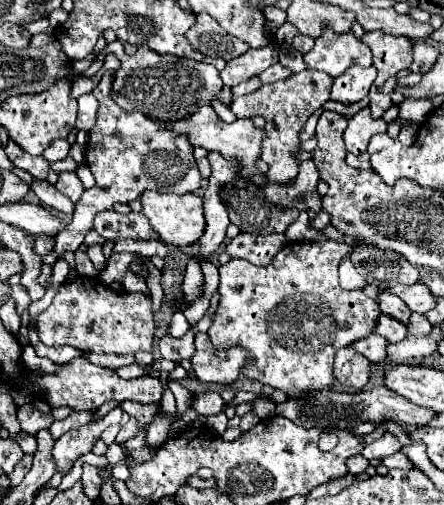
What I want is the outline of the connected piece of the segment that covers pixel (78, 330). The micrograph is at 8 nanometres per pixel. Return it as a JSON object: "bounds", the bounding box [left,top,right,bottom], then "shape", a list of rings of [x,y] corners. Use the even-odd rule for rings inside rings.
{"bounds":[35,277,156,355],"shape":[[[77,277],[59,287],[53,302],[43,313],[35,317],[39,339],[45,345],[73,345],[81,351],[91,353],[115,353],[115,355],[137,355],[139,351],[151,351],[151,343],[155,339],[156,324],[151,308],[153,303],[145,293],[125,293],[119,295],[105,287],[99,279],[87,281],[85,277]]]}

